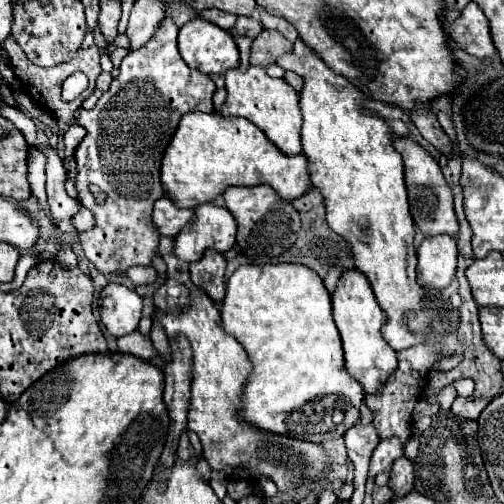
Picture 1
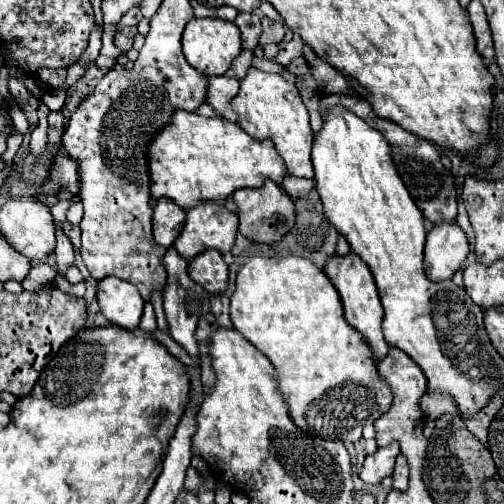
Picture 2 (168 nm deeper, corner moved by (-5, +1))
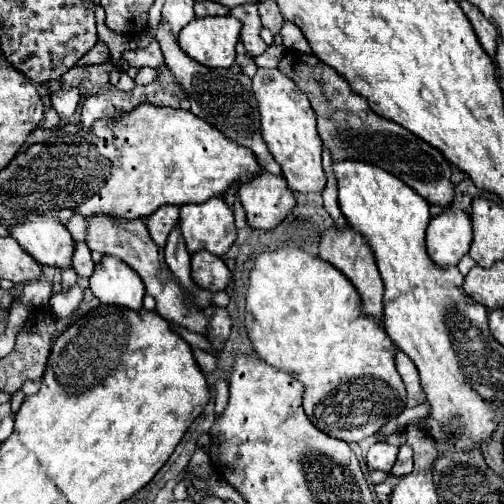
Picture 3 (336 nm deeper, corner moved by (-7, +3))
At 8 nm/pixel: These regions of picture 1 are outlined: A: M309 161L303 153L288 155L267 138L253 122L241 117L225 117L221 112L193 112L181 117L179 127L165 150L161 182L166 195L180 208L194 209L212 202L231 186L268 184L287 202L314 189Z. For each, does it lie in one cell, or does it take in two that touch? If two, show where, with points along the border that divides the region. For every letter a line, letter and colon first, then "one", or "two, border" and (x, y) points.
A: one

